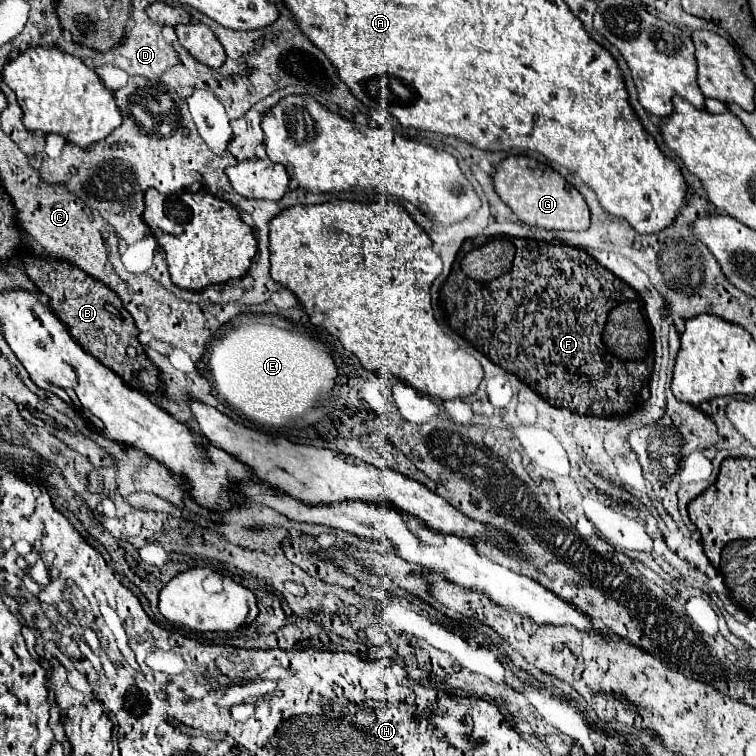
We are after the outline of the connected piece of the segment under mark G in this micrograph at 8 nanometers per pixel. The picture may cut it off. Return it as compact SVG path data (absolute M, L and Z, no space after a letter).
M508 156L504 158L498 166L496 172L492 176L494 180L494 190L496 194L502 198L502 202L506 202L510 206L510 210L524 222L530 226L542 226L548 230L586 230L590 226L590 210L582 198L582 194L578 194L578 190L574 186L568 186L566 180L552 170L550 166L538 166L538 160L530 158L530 156Z

